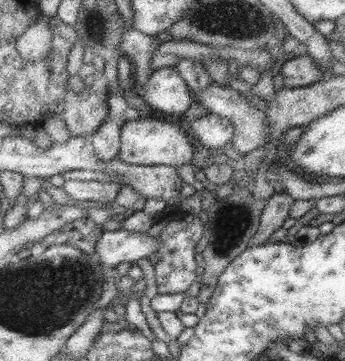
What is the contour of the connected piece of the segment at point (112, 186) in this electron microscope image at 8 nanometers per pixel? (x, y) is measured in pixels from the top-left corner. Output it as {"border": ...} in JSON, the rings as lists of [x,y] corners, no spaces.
{"border":[[[66,180],[63,190],[67,196],[78,200],[80,204],[92,202],[114,202],[122,185],[113,182],[99,182],[97,180]]]}

